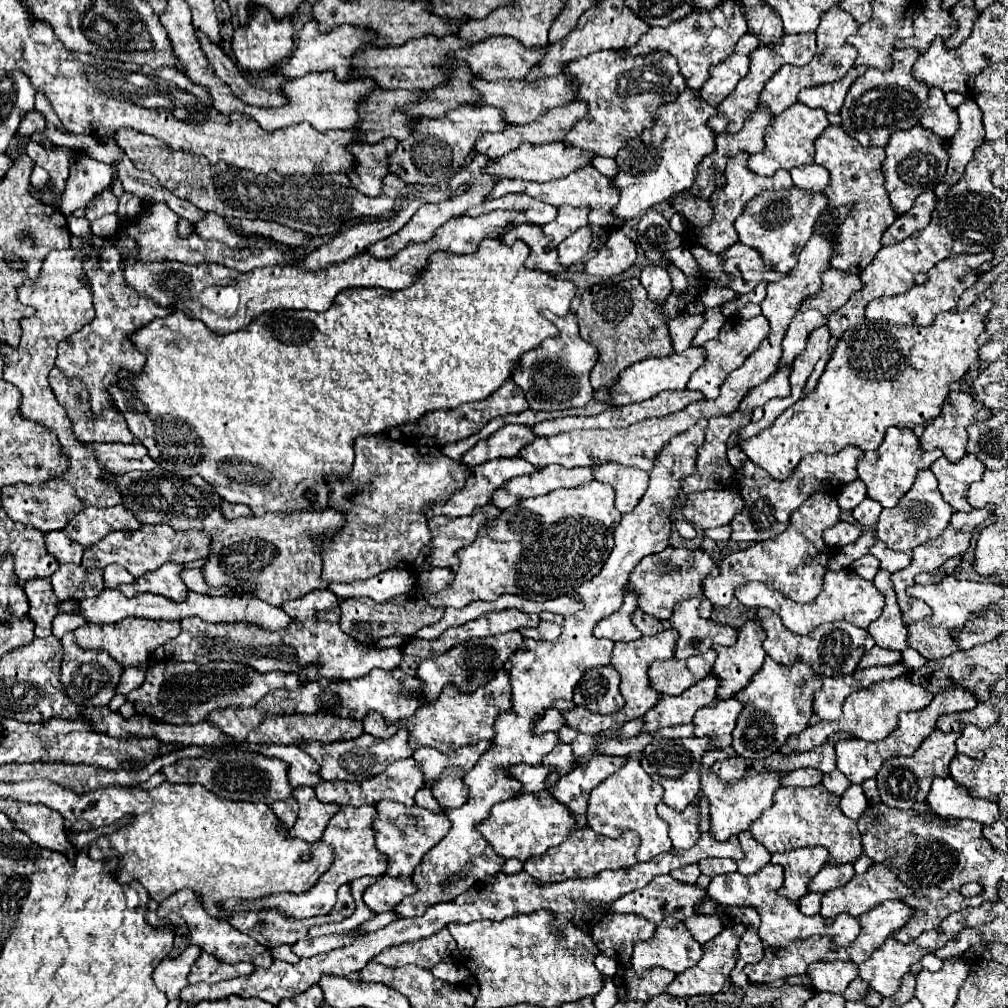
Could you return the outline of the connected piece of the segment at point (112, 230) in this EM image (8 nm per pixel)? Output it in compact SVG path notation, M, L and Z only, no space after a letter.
M108 214L101 219L90 222L90 229L96 236L110 238L115 235L119 222L117 214Z

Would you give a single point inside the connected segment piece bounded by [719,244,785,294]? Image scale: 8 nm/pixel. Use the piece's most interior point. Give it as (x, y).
(746, 269)

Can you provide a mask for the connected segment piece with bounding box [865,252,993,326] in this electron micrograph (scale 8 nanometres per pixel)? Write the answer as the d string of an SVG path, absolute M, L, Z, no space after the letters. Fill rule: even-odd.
M981 252L981 254L957 254L941 260L939 264L933 266L933 270L927 274L927 282L921 286L915 286L913 290L901 294L901 296L887 296L887 298L877 298L871 300L865 308L865 316L869 320L887 320L893 324L921 324L929 326L933 324L935 316L945 310L953 310L959 302L959 296L977 282L979 274L977 268L991 260L993 252Z

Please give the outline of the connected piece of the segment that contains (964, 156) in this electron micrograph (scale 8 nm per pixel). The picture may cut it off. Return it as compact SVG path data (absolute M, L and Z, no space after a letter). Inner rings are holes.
M973 98L963 100L957 106L957 114L959 114L959 130L957 130L957 136L953 136L951 146L949 146L947 172L941 180L941 184L937 184L937 188L935 188L937 198L945 196L945 192L949 192L949 188L953 184L957 184L957 180L965 172L965 166L971 160L975 148L981 146L983 134L985 134L983 122L981 122L981 108L977 108L977 102Z

